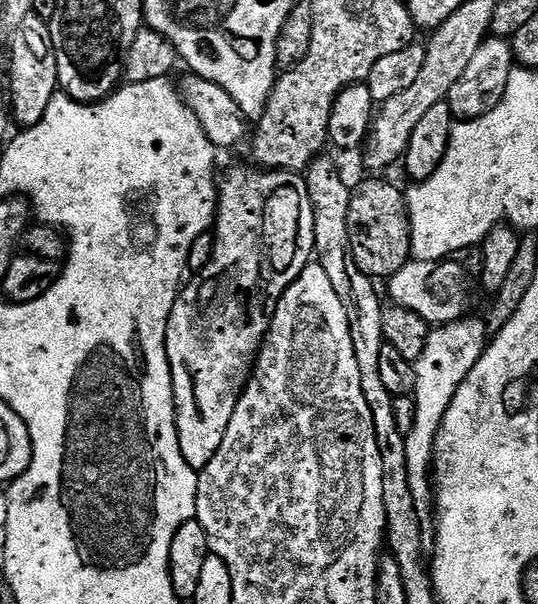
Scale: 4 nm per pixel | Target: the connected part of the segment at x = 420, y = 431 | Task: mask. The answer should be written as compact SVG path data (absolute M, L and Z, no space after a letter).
M465 317L453 323L441 324L431 330L424 351L413 362L416 381L412 394L414 401L414 423L405 434L407 472L410 473L410 485L414 489L415 501L420 506L431 508L434 491L431 473L435 460L435 448L444 423L445 413L452 403L454 393L462 381L469 375L490 341L490 332L481 318Z

